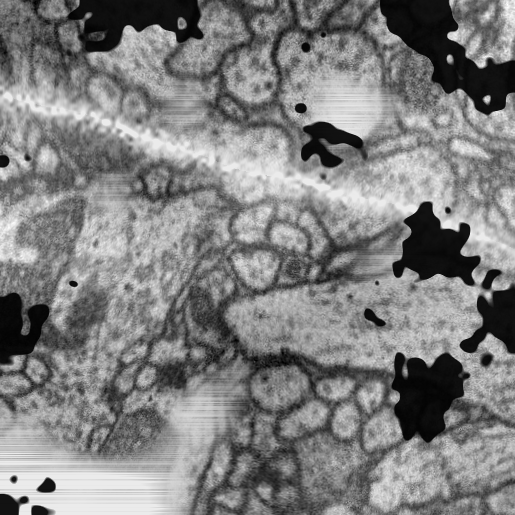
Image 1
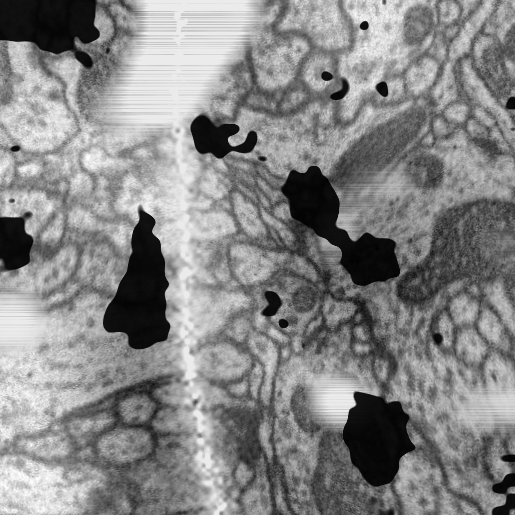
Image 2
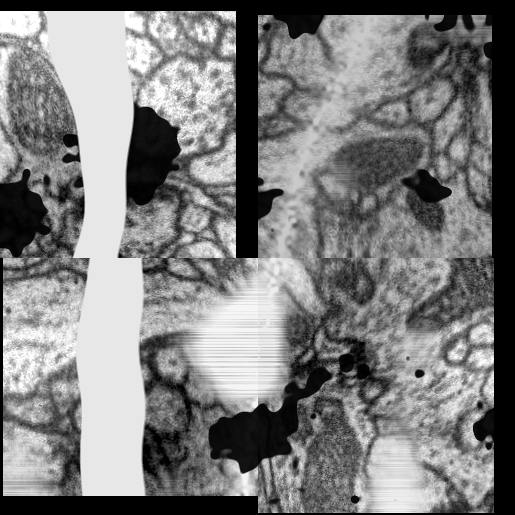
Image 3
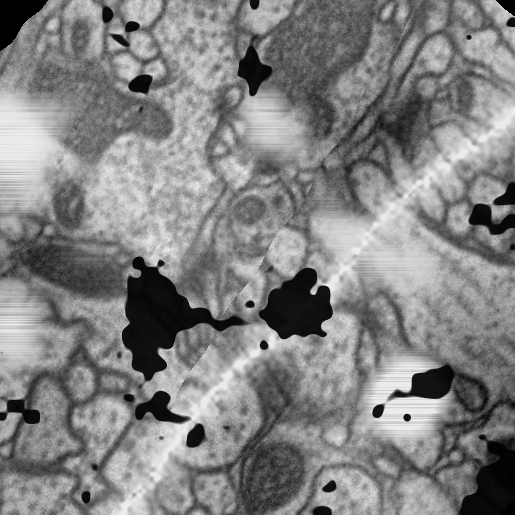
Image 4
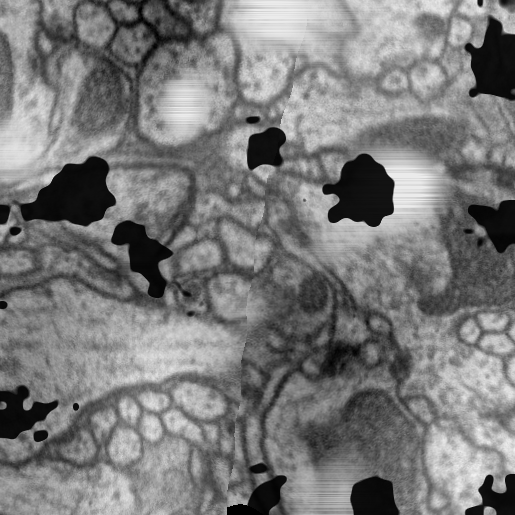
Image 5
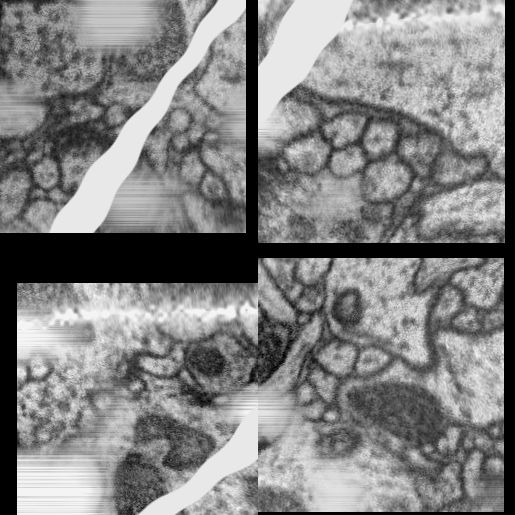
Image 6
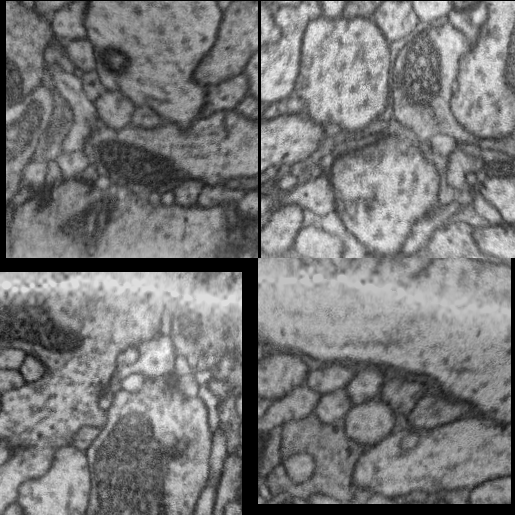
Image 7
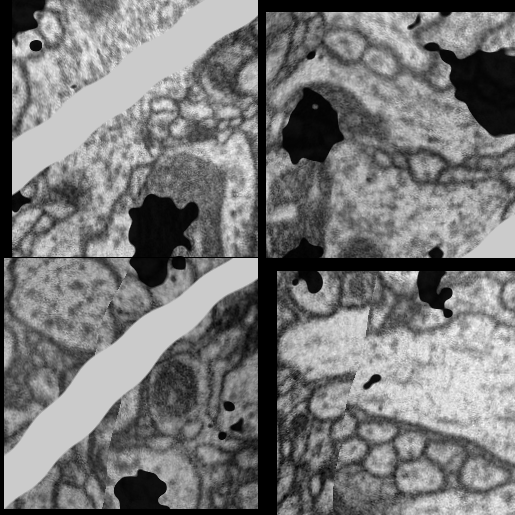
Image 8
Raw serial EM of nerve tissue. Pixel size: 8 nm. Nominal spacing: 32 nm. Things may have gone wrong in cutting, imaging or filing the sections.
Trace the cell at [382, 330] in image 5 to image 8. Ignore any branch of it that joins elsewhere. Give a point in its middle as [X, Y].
[164, 105]

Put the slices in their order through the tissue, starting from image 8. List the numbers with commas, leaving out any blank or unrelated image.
8, 1, 5, 7, 4, 2, 3, 6

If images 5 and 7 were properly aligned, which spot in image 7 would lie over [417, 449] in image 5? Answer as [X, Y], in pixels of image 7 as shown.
[94, 473]

